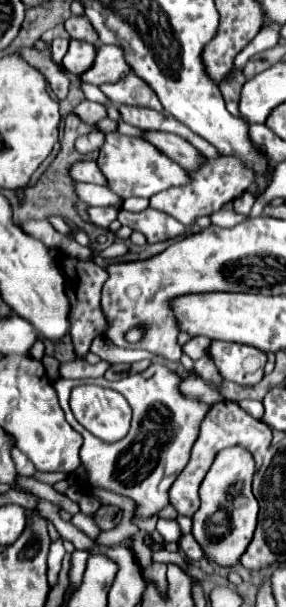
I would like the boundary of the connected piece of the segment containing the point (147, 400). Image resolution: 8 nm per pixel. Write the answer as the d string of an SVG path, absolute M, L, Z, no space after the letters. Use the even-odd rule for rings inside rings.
M150 363L146 371L128 375L120 381L108 381L104 377L98 377L98 379L58 379L54 383L54 389L60 399L60 407L66 413L66 421L84 437L80 459L88 471L88 485L104 487L104 489L110 489L110 491L116 491L120 495L134 499L138 505L136 509L138 517L150 517L168 505L168 489L186 467L192 445L200 431L200 423L210 409L204 403L182 397L182 393L178 391L180 381L182 379L176 373L172 373L168 367L164 367L162 363ZM82 383L96 383L100 387L112 387L114 391L122 393L126 401L130 401L132 427L124 439L116 443L104 443L96 439L90 431L86 431L74 419L68 405L68 397L70 397L72 387L82 385Z

